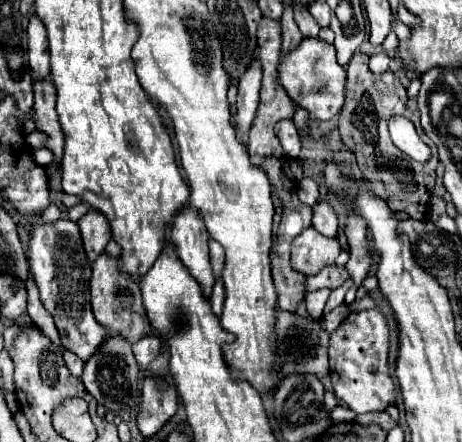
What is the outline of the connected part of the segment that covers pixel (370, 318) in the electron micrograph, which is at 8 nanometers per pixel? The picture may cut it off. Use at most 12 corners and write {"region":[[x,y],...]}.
{"region":[[380,309],[330,335],[336,397],[356,413],[396,403]]}

